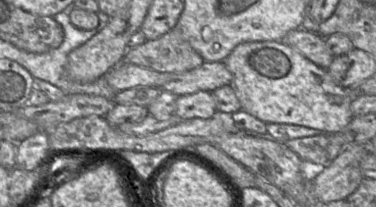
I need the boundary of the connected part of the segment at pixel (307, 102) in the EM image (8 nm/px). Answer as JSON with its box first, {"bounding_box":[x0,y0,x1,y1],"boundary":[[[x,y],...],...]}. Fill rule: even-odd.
{"bounding_box":[224,41,357,134],"boundary":[[[283,41],[241,43],[226,57],[224,63],[232,74],[230,85],[241,109],[266,124],[293,124],[334,134],[343,130],[354,118],[351,103],[357,96],[356,91],[337,85],[326,69],[317,66]]]}

